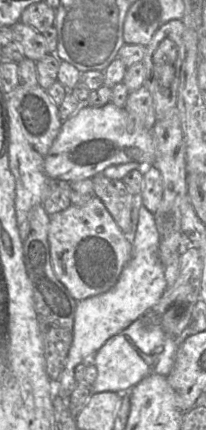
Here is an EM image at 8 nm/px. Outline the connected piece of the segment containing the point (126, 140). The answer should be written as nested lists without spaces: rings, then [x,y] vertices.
[[[111,101],[102,107],[92,107],[81,104],[78,110],[64,120],[58,136],[54,140],[44,161],[46,175],[59,183],[72,183],[84,179],[92,179],[101,174],[107,167],[137,162],[141,165],[154,164],[155,148],[152,130],[148,131],[135,123],[125,108],[119,108]]]

